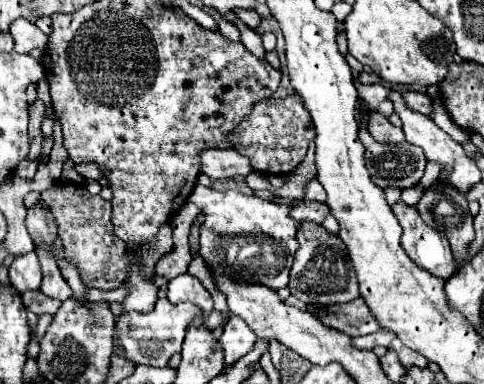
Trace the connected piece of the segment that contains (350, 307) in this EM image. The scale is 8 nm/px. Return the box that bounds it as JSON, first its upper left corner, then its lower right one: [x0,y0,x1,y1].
[318,297,382,337]

